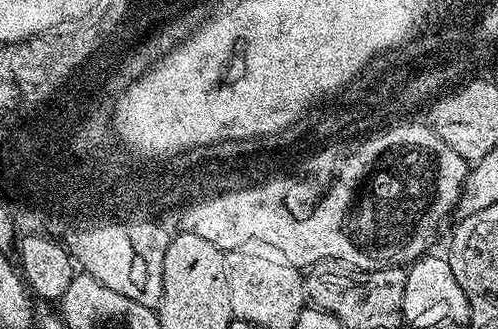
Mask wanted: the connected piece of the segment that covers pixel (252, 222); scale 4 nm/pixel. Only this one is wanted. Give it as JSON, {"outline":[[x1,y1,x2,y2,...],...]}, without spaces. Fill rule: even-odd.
{"outline":[[409,121,385,127,389,135,383,135,362,147,359,155,354,156,344,167,342,180,335,186,334,191,330,192,322,211,314,213,305,222,294,223,290,214,285,214,279,186,246,191,241,185,236,189,229,189,233,191,215,194,214,203,201,204,200,207,193,207,193,210,180,215,180,230,195,233,195,237,204,237,206,241,211,241,211,245,224,252,241,245,241,240,256,236,266,243,276,244,276,247,280,247,289,257,291,265,302,269,321,265,326,261,359,271,412,264,432,248,429,246,436,241,445,218,451,213,454,214,457,202,461,199,461,190,465,188,470,164,463,157,459,157,459,153,455,153,455,149,451,149,447,141,438,137,432,127,424,122,405,122]]}

